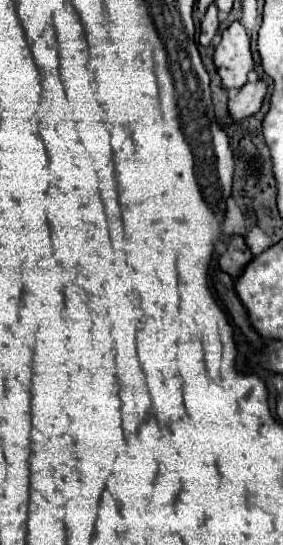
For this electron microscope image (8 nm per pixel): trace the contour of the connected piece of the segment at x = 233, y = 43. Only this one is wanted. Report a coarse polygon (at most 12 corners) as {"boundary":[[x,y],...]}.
{"boundary":[[240,22],[214,50],[222,88],[238,90],[252,70],[250,36]]}

